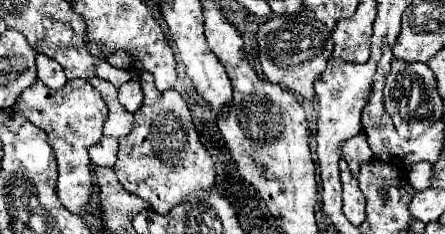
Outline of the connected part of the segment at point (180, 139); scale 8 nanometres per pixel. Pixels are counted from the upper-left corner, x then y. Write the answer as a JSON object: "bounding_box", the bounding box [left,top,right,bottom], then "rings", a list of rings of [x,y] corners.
{"bounding_box":[113,85,215,215],"rings":[[[141,85],[141,89],[143,105],[135,111],[133,131],[125,137],[119,137],[119,153],[113,171],[129,193],[149,201],[155,213],[167,215],[193,189],[211,189],[215,185],[213,159],[201,145],[187,105],[175,89],[163,91],[165,109],[155,115],[153,121],[149,121],[149,103],[145,103],[145,87]]]}

